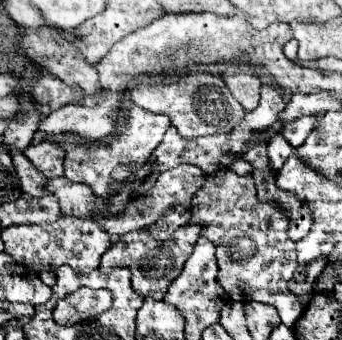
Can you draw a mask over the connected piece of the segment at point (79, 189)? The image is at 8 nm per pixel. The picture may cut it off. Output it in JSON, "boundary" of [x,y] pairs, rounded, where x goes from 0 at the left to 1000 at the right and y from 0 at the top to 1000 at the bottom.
{"boundary":[[[190,521],[143,526],[137,568],[167,579],[184,632],[272,644],[272,626],[289,626],[301,615],[301,597],[272,579],[272,562],[254,544],[213,538]]]}

